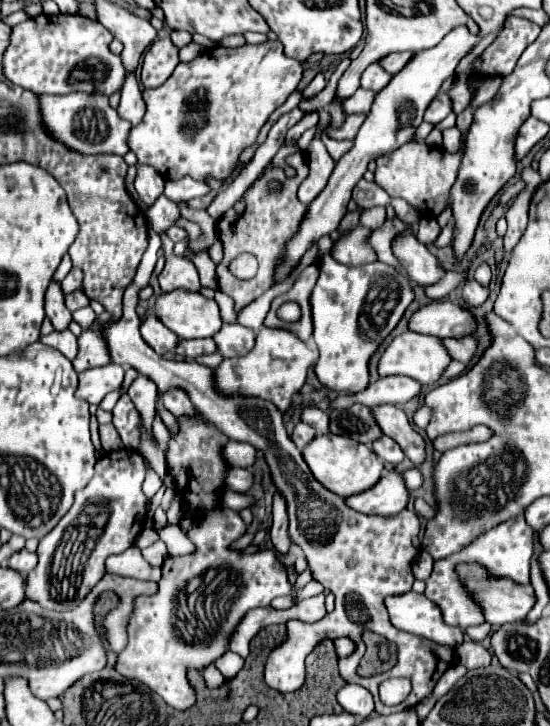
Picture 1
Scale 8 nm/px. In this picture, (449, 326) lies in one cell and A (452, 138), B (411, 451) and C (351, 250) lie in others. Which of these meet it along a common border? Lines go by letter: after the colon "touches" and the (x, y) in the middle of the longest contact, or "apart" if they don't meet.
A: apart
B: apart
C: apart

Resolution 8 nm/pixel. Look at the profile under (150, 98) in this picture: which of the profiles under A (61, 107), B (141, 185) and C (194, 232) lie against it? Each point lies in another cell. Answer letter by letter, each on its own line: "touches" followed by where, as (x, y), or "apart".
A: touches (128, 136)
B: touches (154, 168)
C: apart

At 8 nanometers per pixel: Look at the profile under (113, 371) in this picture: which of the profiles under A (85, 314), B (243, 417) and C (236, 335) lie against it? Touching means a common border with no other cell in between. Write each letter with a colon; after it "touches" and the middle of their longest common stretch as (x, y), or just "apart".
A: apart
B: touches (118, 365)
C: apart

